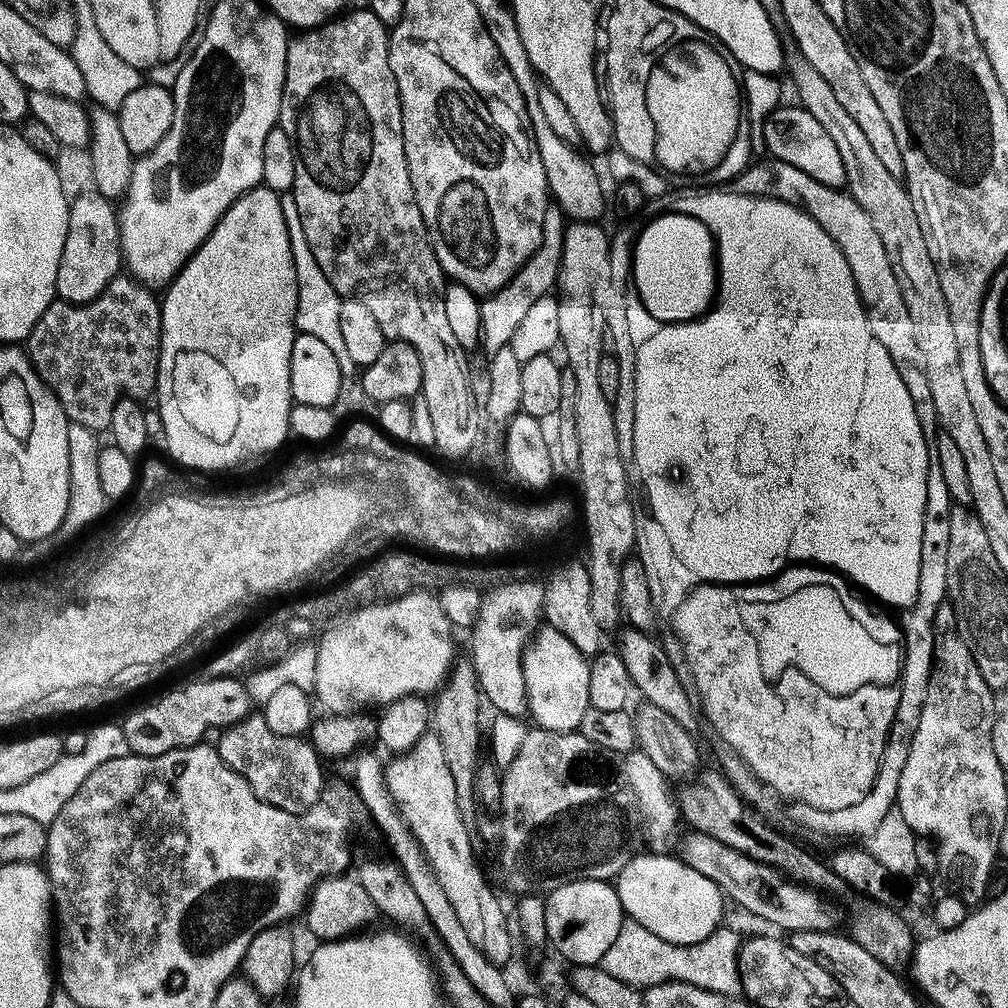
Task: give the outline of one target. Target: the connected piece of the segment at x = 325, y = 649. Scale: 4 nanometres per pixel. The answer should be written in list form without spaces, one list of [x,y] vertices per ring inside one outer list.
[[[416,592],[412,596],[407,596],[401,600],[392,600],[389,604],[377,604],[375,606],[365,606],[360,609],[351,617],[352,620],[349,624],[341,623],[341,628],[333,627],[333,632],[325,631],[323,633],[324,641],[319,641],[318,647],[318,664],[317,664],[317,680],[316,687],[314,689],[314,696],[324,703],[324,712],[334,716],[356,716],[357,714],[367,713],[367,708],[377,708],[377,710],[383,710],[388,707],[389,704],[404,700],[407,696],[422,696],[425,698],[439,693],[440,689],[444,687],[450,673],[453,671],[454,665],[457,663],[458,657],[456,657],[456,640],[452,637],[454,633],[453,624],[446,616],[443,610],[443,606],[440,605],[439,599],[435,595],[427,592]]]

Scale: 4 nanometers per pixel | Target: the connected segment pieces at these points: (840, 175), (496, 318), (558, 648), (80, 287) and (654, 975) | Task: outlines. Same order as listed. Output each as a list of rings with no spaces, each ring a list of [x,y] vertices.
[[[781,106],[776,109],[762,127],[764,144],[768,147],[767,155],[773,160],[781,160],[790,166],[798,166],[802,174],[810,174],[814,182],[822,182],[822,186],[843,189],[848,183],[846,166],[842,163],[842,154],[838,154],[838,146],[834,146],[834,138],[822,130],[822,125],[814,119],[806,109],[793,106]]]
[[[549,203],[546,210],[546,222],[542,230],[542,246],[518,270],[518,274],[505,288],[498,290],[492,296],[487,297],[481,303],[481,330],[483,332],[482,348],[489,357],[494,357],[503,348],[511,345],[514,334],[518,334],[518,326],[522,326],[526,314],[542,298],[553,295],[557,291],[560,282],[560,270],[562,268],[562,254],[564,253],[564,233],[566,231],[566,217],[560,205]]]
[[[544,630],[531,641],[524,655],[528,711],[546,732],[574,732],[586,718],[590,702],[589,657],[585,656],[562,633]]]
[[[97,190],[83,194],[70,207],[70,230],[66,238],[66,250],[62,250],[56,294],[67,304],[89,304],[121,275],[120,218],[117,205]]]
[[[628,918],[622,926],[622,934],[618,934],[614,946],[610,946],[610,951],[606,953],[602,967],[606,974],[610,974],[610,978],[618,978],[618,982],[626,982],[626,986],[631,988],[647,990],[670,983],[689,984],[723,996],[739,997],[742,992],[742,939],[736,932],[719,930],[698,945],[672,945],[646,930],[646,926],[642,926],[637,920]]]

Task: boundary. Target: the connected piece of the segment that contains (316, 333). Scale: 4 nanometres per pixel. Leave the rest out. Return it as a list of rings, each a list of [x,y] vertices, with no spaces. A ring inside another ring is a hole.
[[[288,194],[282,199],[282,210],[286,214],[286,226],[292,243],[294,266],[298,274],[298,310],[296,311],[296,331],[299,335],[319,338],[323,344],[338,357],[338,366],[342,366],[345,377],[352,378],[358,372],[354,358],[346,351],[346,341],[342,338],[342,306],[344,300],[334,286],[330,286],[330,278],[322,274],[322,266],[318,266],[318,258],[314,258],[314,250],[310,250],[310,242],[306,242],[306,230],[302,230],[302,214],[298,214],[298,202],[295,195]]]

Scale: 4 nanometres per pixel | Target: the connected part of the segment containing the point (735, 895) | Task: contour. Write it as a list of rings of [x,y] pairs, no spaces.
[[[691,831],[684,842],[682,859],[694,870],[712,879],[727,896],[740,908],[745,908],[752,916],[781,928],[784,932],[836,932],[836,908],[831,899],[825,898],[813,888],[807,888],[789,879],[778,868],[746,858],[730,846],[722,846],[718,838],[710,838],[698,831]]]

